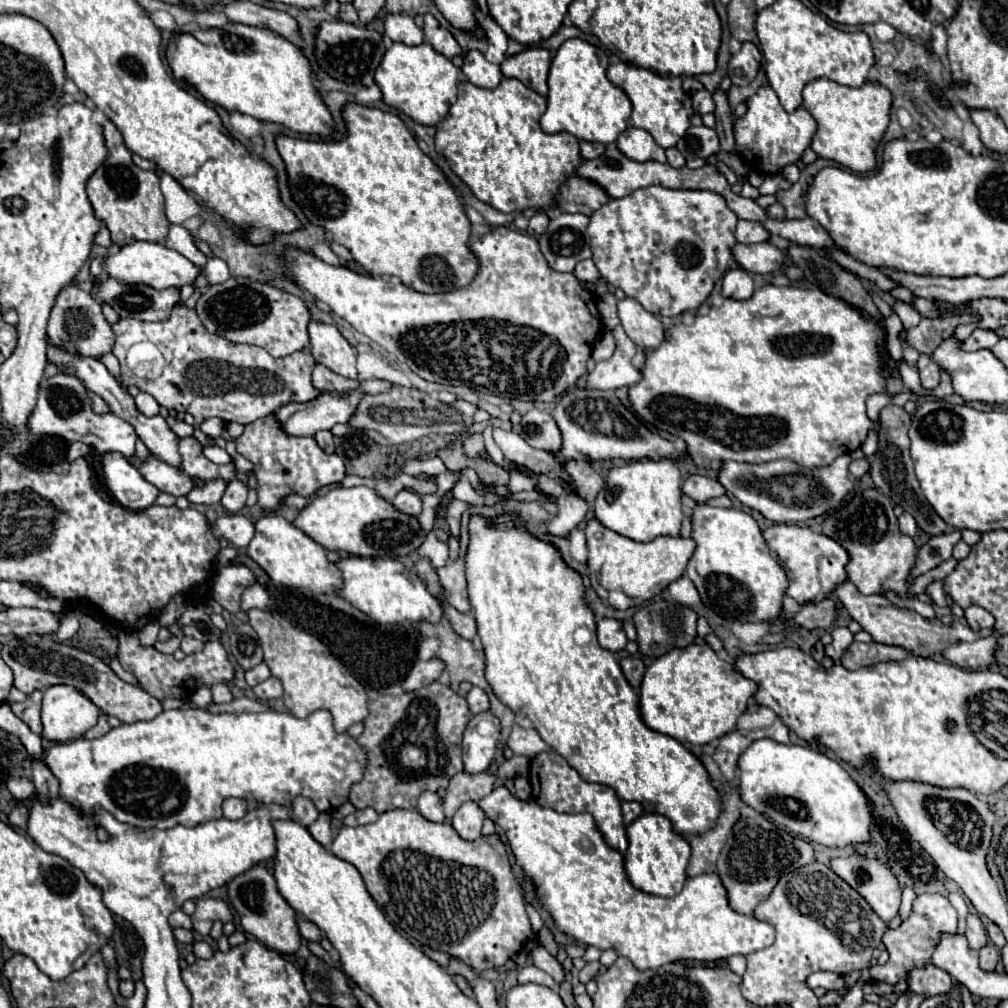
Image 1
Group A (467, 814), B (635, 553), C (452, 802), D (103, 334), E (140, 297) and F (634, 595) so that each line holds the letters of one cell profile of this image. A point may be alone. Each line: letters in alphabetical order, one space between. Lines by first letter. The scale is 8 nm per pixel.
A
B F
C
D
E

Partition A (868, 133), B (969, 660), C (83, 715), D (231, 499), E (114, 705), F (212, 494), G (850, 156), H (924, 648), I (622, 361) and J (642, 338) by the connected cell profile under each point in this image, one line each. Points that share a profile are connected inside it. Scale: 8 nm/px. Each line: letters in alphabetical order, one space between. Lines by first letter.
A G
B
C
D
E
F
H
I
J

